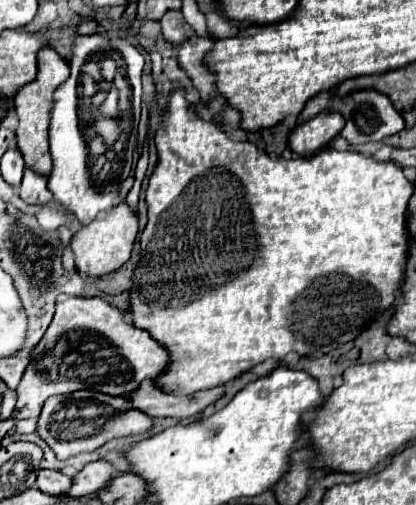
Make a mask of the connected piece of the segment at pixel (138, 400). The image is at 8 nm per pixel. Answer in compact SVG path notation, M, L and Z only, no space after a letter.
M145 381L141 389L135 389L133 393L127 393L129 401L135 409L141 409L149 417L175 417L185 419L195 413L201 413L207 405L215 403L223 395L223 387L215 387L209 391L201 391L189 397L177 397L163 393L153 385L153 381Z

